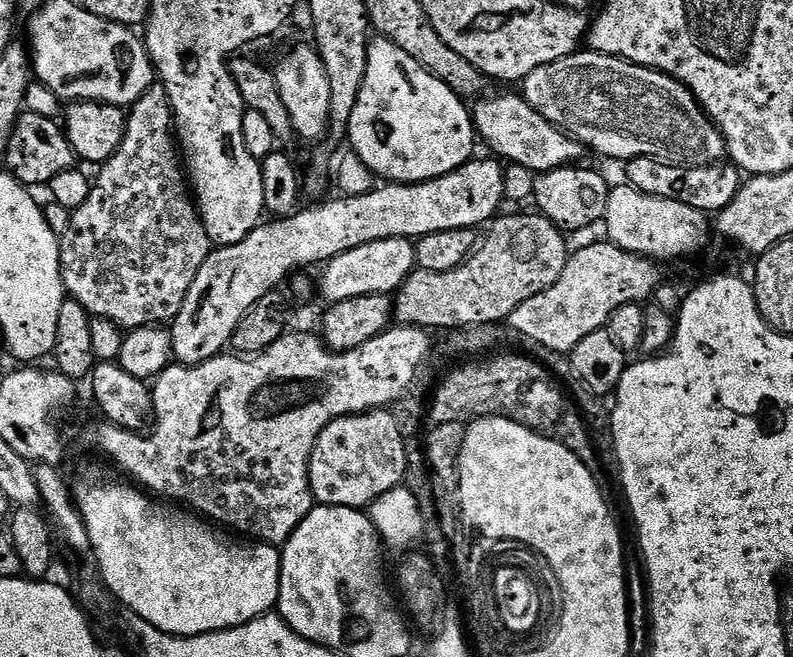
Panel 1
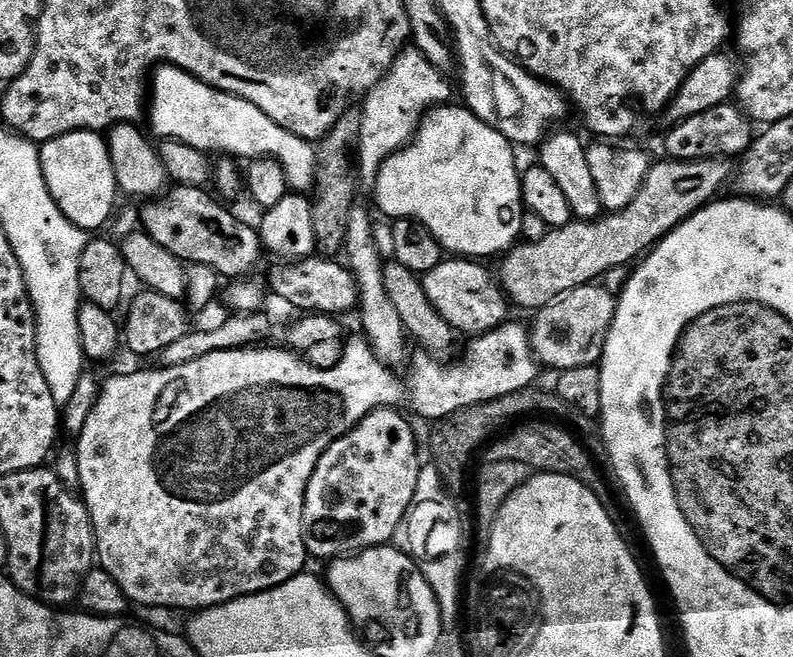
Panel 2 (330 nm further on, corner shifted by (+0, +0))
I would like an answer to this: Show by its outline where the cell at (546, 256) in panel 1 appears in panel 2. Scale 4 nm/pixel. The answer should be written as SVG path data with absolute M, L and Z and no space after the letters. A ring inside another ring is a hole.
M719 156L709 160L674 160L664 158L661 164L653 163L649 167L646 178L630 206L620 212L601 215L595 220L576 220L573 223L553 228L541 240L530 240L517 243L508 249L499 261L498 279L509 301L520 308L539 310L546 307L558 294L566 294L566 290L574 290L583 284L599 281L600 276L620 268L623 264L631 265L637 258L656 247L665 234L672 232L688 216L693 216L700 208L704 208L721 195L724 183L734 176L734 164L731 159Z

